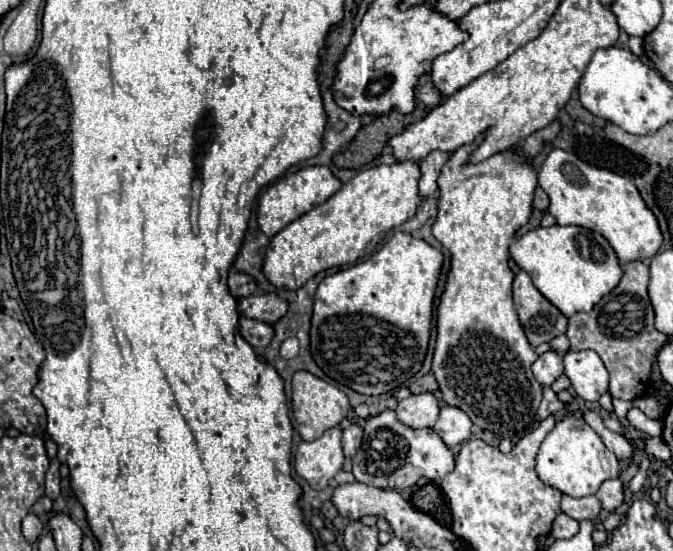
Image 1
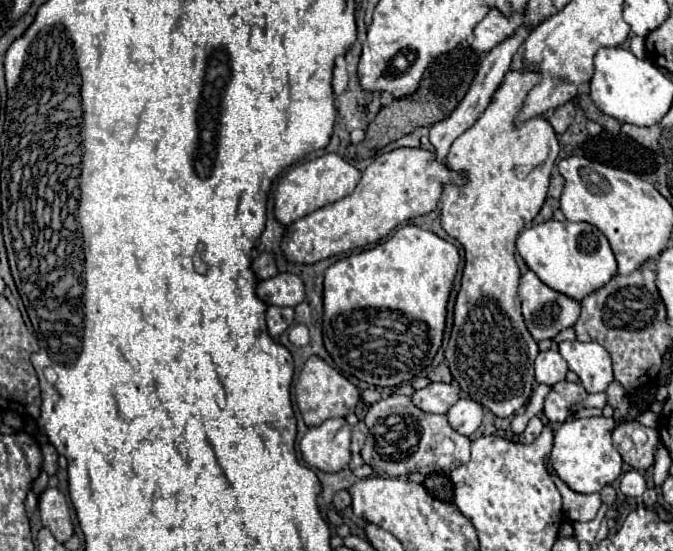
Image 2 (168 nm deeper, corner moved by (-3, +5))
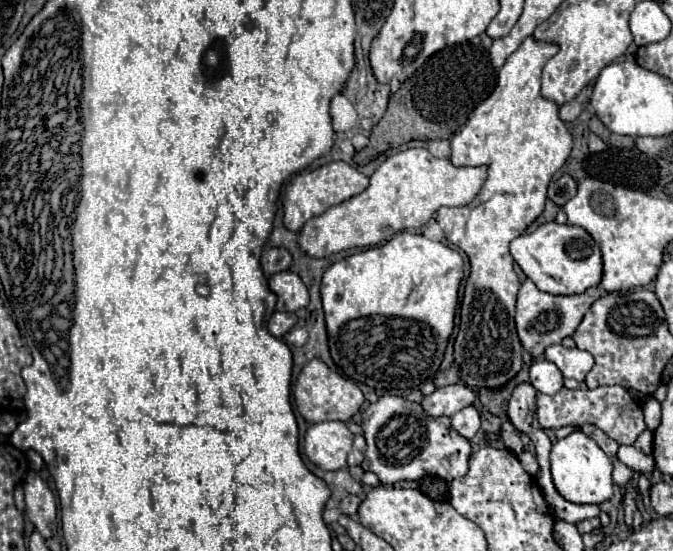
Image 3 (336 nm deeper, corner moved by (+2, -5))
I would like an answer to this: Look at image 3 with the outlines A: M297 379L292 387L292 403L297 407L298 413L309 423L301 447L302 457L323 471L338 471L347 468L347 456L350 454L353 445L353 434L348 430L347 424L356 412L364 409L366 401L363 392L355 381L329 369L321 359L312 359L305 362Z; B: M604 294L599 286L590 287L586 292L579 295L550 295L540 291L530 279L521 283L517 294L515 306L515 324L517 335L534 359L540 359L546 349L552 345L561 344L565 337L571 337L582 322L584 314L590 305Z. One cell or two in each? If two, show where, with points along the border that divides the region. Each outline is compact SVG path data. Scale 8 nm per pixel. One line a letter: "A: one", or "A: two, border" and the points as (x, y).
A: two, border (347, 423), (341, 420), (323, 420), (309, 424)
B: one

